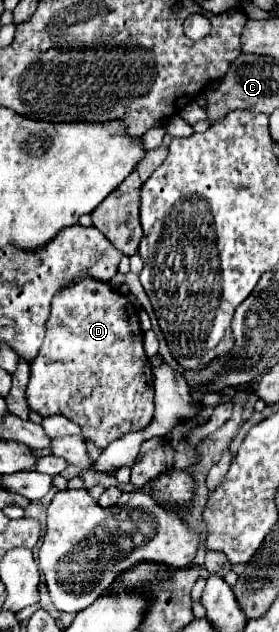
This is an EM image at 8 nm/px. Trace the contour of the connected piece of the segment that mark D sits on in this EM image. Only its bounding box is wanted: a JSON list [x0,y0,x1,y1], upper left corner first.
[26,278,152,450]

